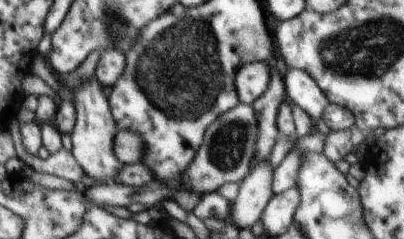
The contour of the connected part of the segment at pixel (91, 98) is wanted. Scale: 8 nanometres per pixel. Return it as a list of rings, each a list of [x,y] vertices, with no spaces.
[[[93,77],[86,81],[78,90],[72,90],[76,97],[76,122],[70,133],[73,144],[72,154],[77,163],[89,177],[100,184],[115,182],[117,173],[125,165],[114,152],[114,139],[117,133],[108,98],[103,94],[103,86]]]

